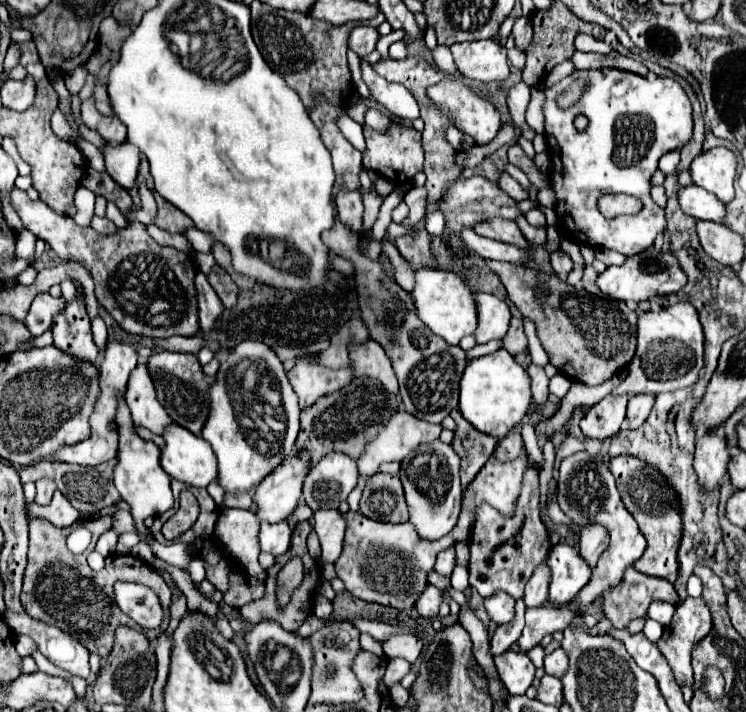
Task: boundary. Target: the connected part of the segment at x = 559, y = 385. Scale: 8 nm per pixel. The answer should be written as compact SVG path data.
M559 372L557 376L551 378L551 382L549 382L549 392L555 394L555 396L565 396L567 390L569 390L569 386L571 386L571 378L567 378L565 374Z

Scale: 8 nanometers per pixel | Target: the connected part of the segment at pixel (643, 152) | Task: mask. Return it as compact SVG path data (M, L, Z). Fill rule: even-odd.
M613 68L575 70L571 76L545 90L543 114L549 152L553 152L555 174L551 178L551 188L557 198L555 212L559 220L565 222L565 216L569 216L575 238L579 240L581 232L585 244L591 248L611 248L625 256L635 256L653 246L657 234L665 232L667 222L665 210L659 208L649 196L649 180L657 170L659 158L665 152L685 146L693 134L691 102L681 84L665 76L639 76ZM577 78L587 82L581 100L569 108L561 108L557 98ZM575 114L589 116L587 130L579 132L573 126ZM555 152L559 154L561 166ZM601 194L629 194L639 198L643 208L633 216L607 220L597 210L597 198Z

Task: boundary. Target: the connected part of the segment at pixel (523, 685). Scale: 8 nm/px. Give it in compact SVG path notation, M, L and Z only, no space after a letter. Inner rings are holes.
M507 650L505 654L495 656L495 666L509 694L525 694L525 690L533 682L535 666L531 664L527 654Z

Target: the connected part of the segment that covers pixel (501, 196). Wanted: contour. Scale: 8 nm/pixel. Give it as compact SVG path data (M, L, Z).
M473 176L473 178L459 178L455 180L445 196L443 196L443 204L441 204L441 210L445 212L445 222L447 222L447 228L451 232L459 232L461 228L473 228L473 224L481 222L481 220L487 220L487 218L495 218L495 216L501 216L501 218L517 218L521 212L517 210L515 206L515 200L509 198L497 184L481 178L481 176Z

